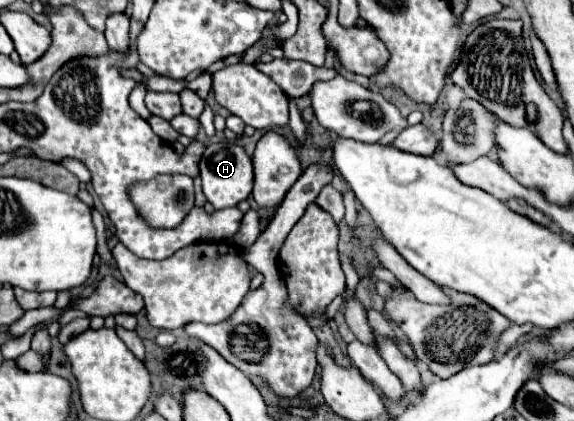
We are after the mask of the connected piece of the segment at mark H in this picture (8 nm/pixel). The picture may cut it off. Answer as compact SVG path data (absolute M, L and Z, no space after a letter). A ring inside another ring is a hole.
M227 141L211 143L205 149L199 167L201 167L203 193L207 197L207 202L204 206L207 213L213 213L214 207L215 209L235 207L239 201L249 197L249 193L253 189L253 165L251 165L251 159L249 159L249 155L245 153L243 147L239 147L235 143L227 143Z

